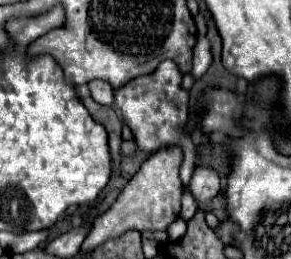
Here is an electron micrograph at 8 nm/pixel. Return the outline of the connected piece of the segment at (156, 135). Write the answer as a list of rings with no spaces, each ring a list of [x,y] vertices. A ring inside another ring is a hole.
[[[163,60],[159,68],[149,74],[135,78],[127,82],[127,86],[115,90],[115,104],[123,112],[123,120],[133,132],[133,140],[141,152],[155,152],[157,148],[163,148],[167,144],[181,144],[183,146],[184,159],[180,167],[180,179],[183,182],[183,198],[181,198],[181,218],[189,222],[193,214],[197,212],[197,202],[189,194],[189,180],[195,170],[195,146],[191,136],[183,132],[183,126],[189,118],[189,94],[181,88],[181,72],[175,66],[173,60]]]

